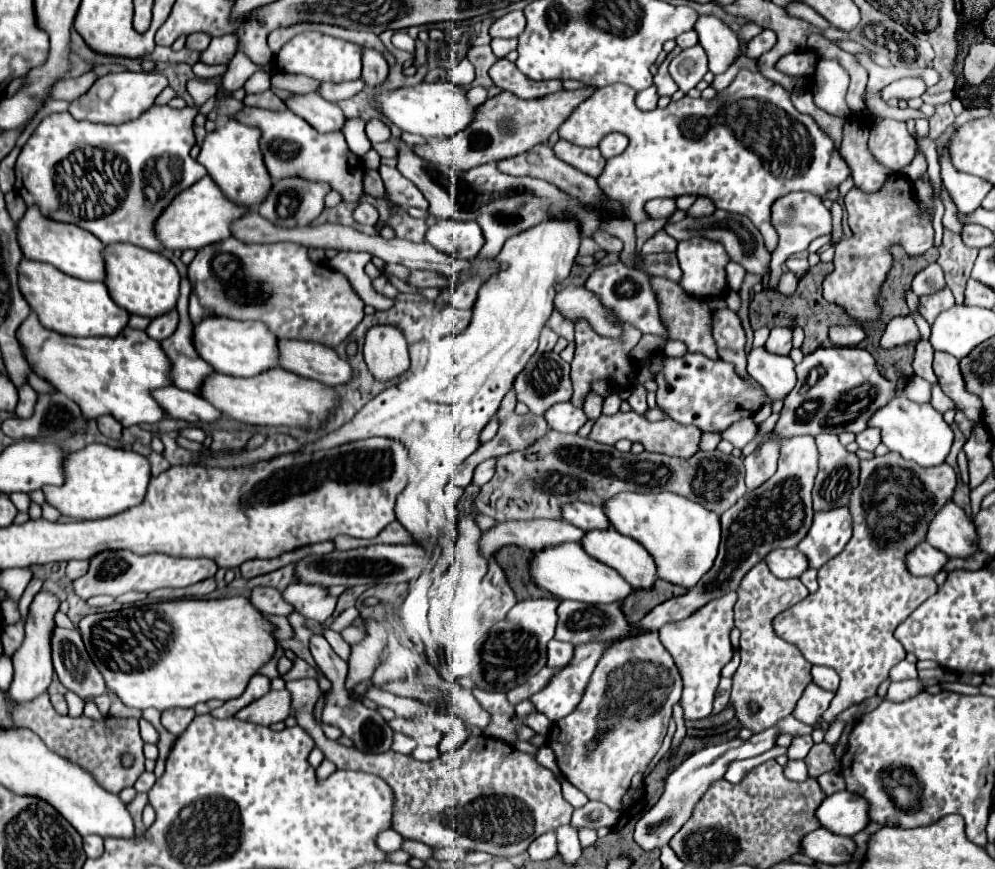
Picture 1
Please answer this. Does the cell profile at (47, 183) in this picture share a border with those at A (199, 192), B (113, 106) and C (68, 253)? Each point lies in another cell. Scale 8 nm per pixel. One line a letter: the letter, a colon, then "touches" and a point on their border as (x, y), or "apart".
A: touches (167, 206)
B: touches (108, 123)
C: touches (68, 223)

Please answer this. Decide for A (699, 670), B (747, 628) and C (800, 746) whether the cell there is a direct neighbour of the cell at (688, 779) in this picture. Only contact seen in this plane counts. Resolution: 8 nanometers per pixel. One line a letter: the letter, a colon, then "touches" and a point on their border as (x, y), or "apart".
A: apart
B: touches (773, 724)
C: touches (802, 734)

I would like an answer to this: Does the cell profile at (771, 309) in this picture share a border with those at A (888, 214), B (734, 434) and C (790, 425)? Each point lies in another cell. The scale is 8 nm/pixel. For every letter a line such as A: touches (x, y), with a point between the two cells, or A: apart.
A: touches (833, 302)
B: apart
C: touches (814, 349)

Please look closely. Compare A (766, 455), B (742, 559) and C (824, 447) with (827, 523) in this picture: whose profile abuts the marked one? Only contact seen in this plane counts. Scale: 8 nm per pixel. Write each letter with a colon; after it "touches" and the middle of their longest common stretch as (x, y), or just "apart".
A: apart
B: touches (808, 529)
C: touches (830, 508)

